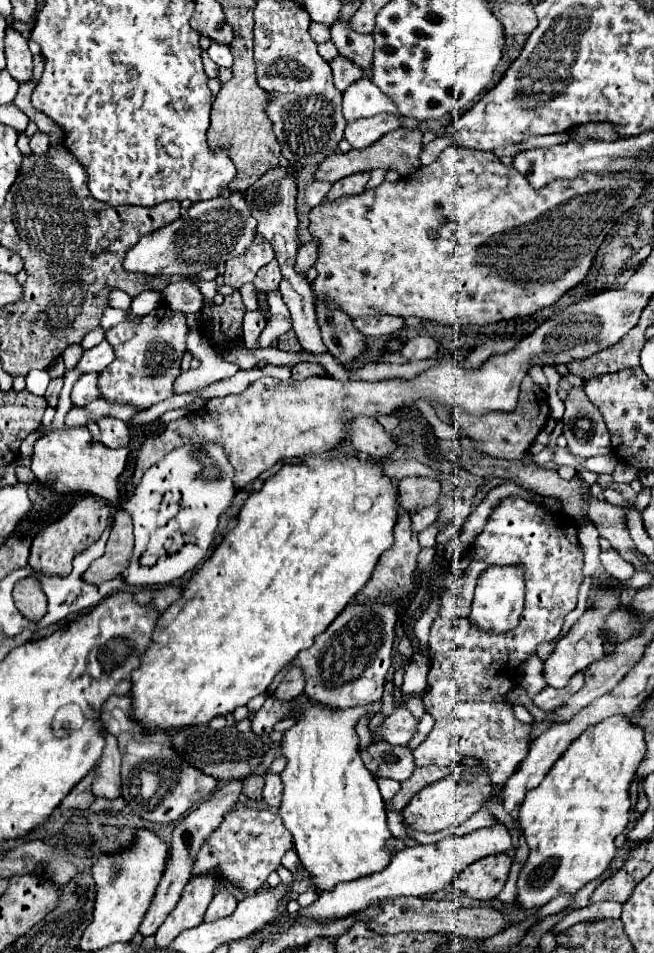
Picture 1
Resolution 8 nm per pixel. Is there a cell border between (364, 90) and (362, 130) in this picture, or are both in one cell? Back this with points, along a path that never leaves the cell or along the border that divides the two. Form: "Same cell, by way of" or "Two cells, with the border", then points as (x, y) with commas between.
Two cells, with the border (347, 125), (355, 123), (356, 120), (383, 113), (400, 119)

